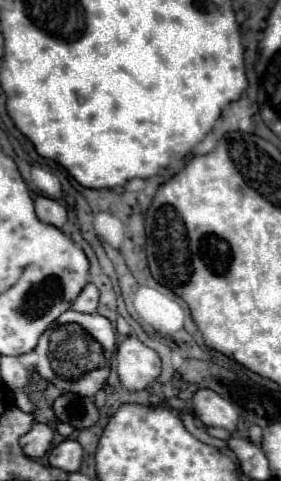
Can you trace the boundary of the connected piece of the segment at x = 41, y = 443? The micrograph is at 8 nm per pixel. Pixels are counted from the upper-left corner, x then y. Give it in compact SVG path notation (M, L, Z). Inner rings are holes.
M38 422L30 428L30 432L26 432L20 438L22 452L28 458L42 458L50 448L50 442L52 442L52 430L46 424L38 424Z

